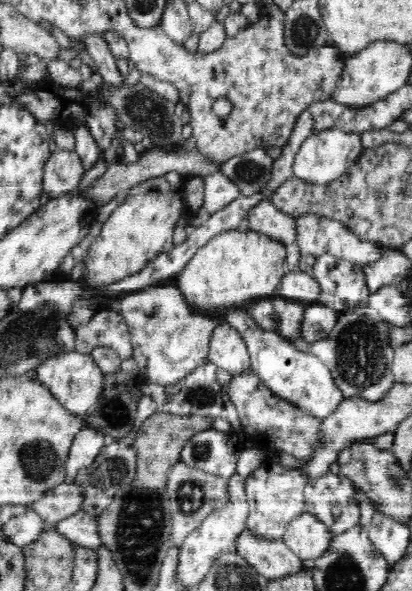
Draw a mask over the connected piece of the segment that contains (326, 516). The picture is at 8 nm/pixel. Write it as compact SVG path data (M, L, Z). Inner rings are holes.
M329 472L319 480L309 482L304 488L305 510L315 513L321 519L321 522L329 526L329 531L333 533L333 536L339 535L352 528L360 516L359 506L356 504L354 496L354 488L355 485L350 478L343 477L339 473L333 474Z

